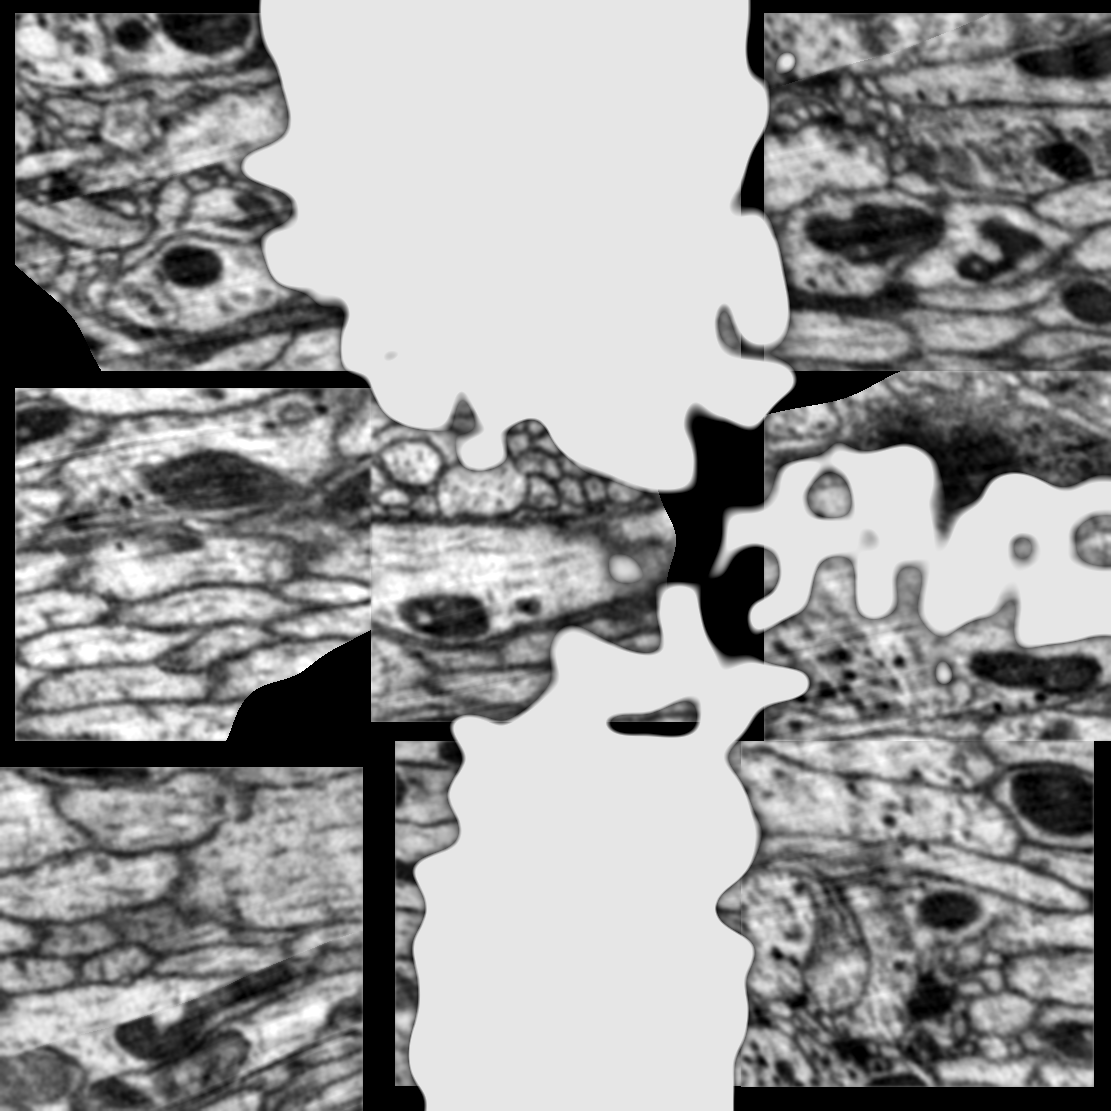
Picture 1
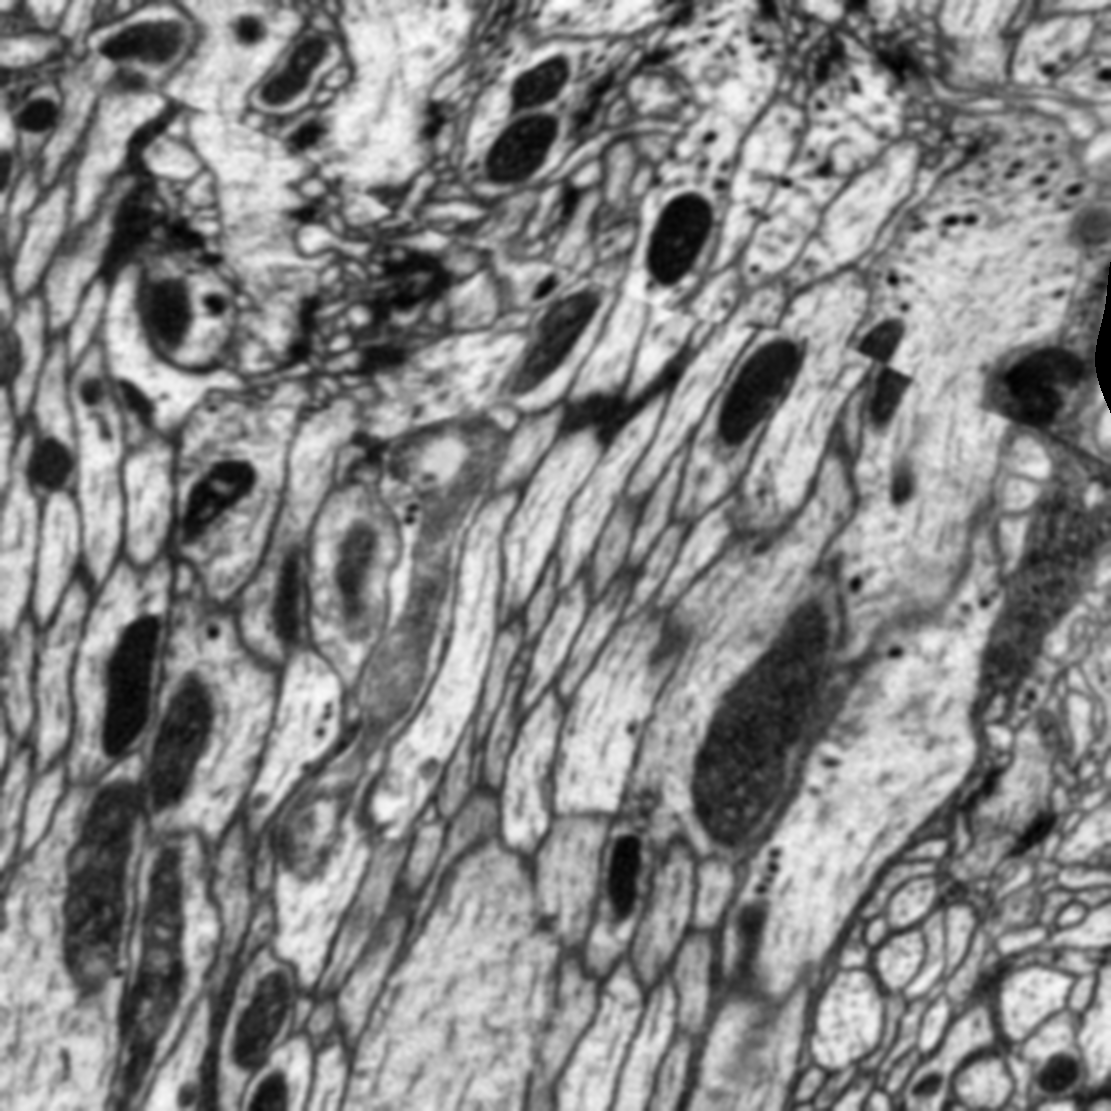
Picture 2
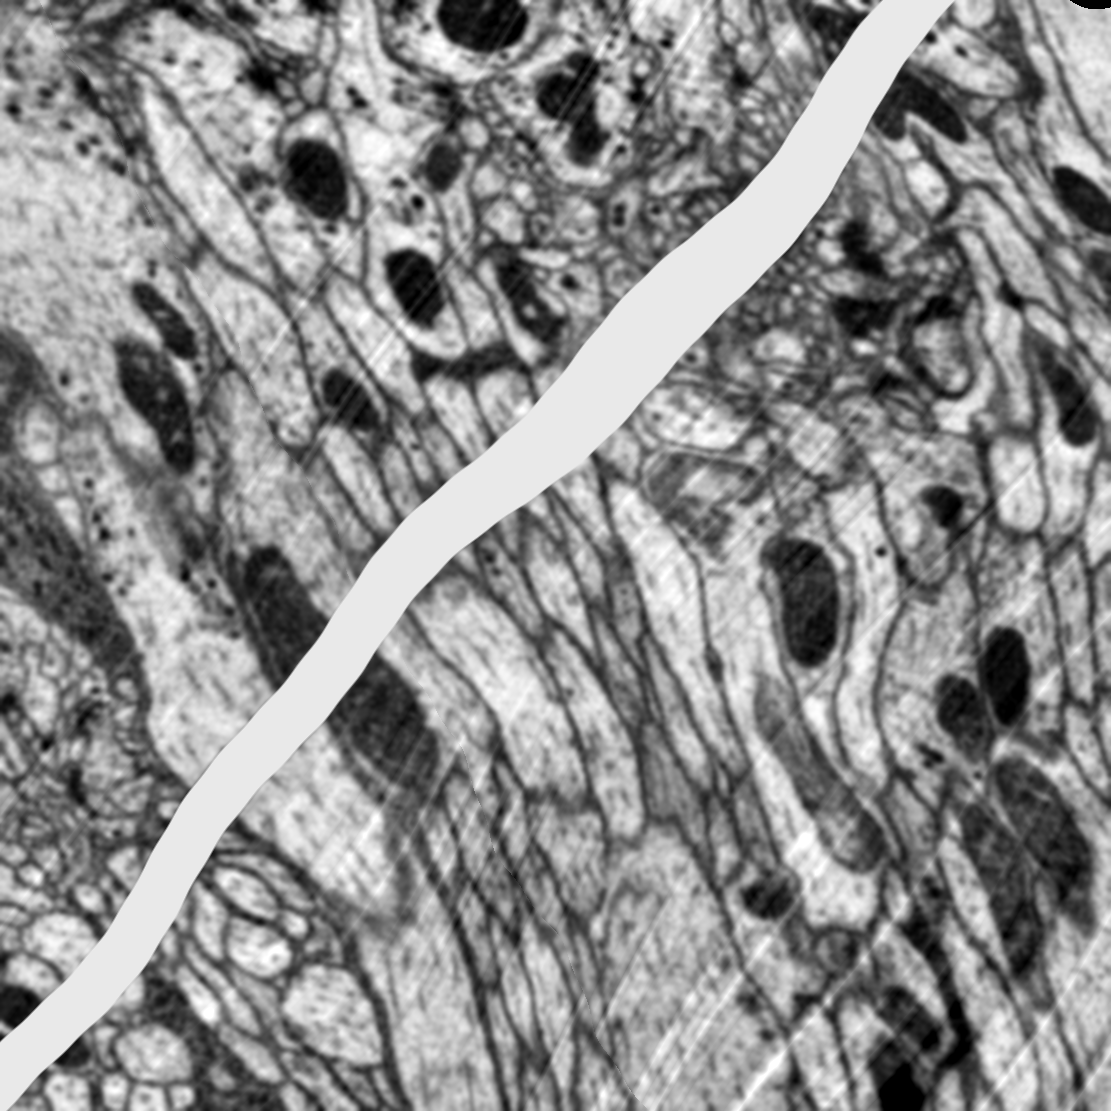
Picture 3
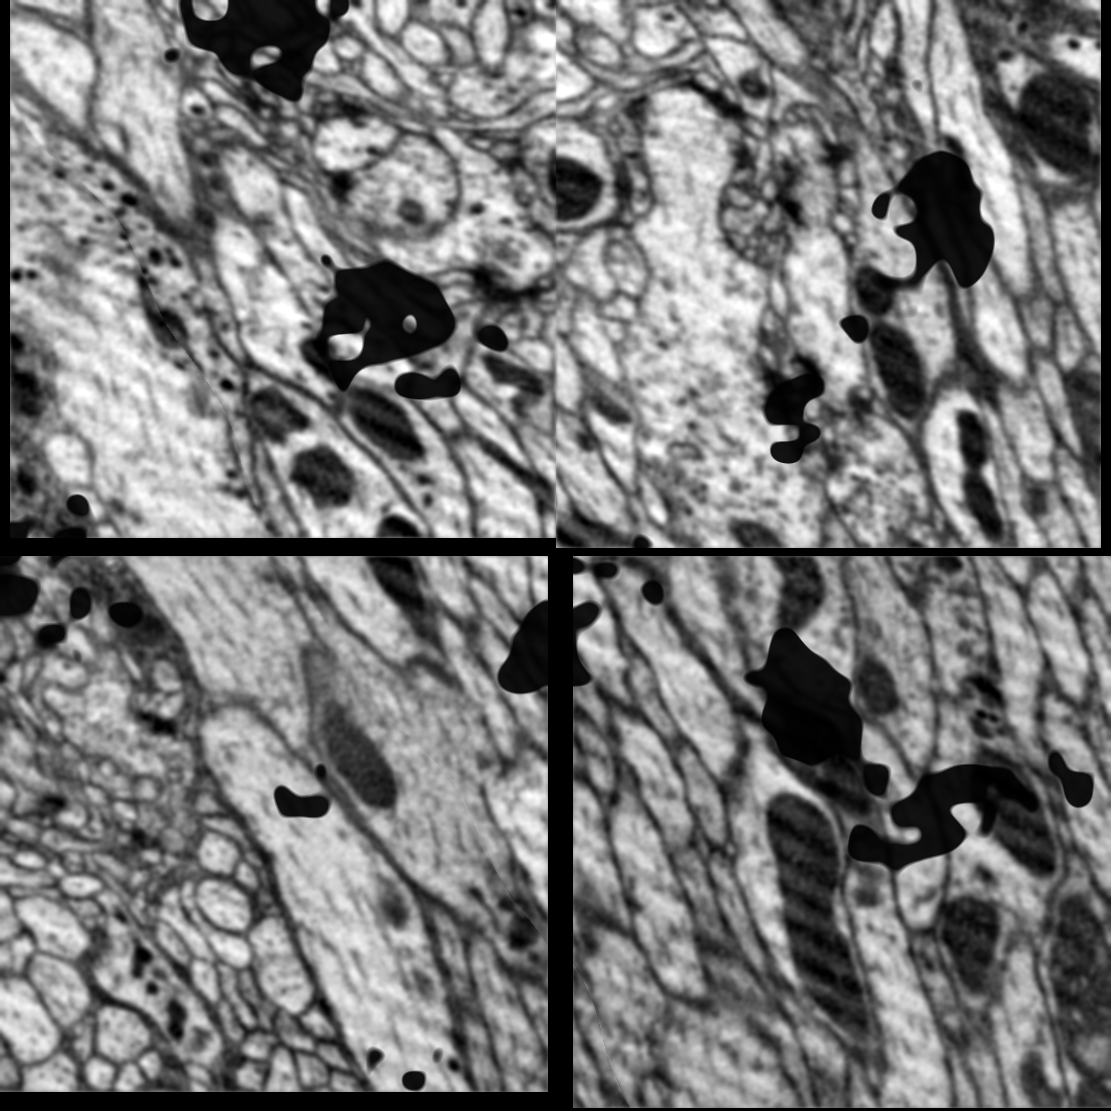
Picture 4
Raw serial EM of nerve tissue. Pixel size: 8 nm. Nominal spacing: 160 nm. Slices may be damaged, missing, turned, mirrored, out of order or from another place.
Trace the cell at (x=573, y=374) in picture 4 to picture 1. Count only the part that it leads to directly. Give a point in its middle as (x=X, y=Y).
(x=1005, y=1013)

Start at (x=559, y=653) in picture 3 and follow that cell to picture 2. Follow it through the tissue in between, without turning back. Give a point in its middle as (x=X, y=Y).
(x=527, y=797)

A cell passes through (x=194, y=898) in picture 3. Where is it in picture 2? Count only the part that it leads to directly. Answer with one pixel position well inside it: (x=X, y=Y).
(x=934, y=926)

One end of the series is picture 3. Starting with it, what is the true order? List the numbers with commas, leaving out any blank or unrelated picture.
3, 2, 1, 4

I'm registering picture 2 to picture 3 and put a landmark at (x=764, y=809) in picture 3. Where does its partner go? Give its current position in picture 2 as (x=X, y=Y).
(x=401, y=780)

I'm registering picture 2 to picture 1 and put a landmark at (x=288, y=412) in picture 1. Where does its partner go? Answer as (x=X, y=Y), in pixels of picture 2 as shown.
(x=206, y=867)

